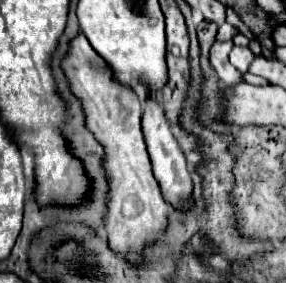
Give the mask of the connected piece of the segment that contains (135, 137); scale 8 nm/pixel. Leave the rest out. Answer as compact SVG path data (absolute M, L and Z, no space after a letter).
M79 31L71 43L67 55L61 59L61 69L69 83L71 93L81 101L85 113L85 127L103 145L103 165L109 181L109 199L105 211L105 229L109 245L123 253L129 261L139 259L139 251L145 243L157 239L165 225L169 205L165 203L159 185L151 173L151 161L141 133L141 103L135 89L115 79L107 61L89 45L87 37Z

